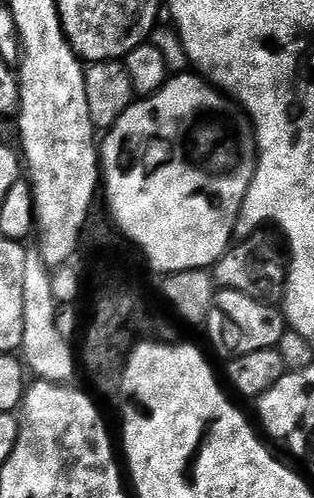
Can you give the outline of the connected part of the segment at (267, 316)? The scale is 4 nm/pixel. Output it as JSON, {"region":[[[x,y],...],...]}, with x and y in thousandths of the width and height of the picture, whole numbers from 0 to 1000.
{"region":[[[697,580],[682,594],[682,608],[662,627],[650,663],[669,669],[669,687],[729,723],[752,715],[780,715],[790,707],[815,707],[828,699],[885,697],[892,675],[917,661],[908,629],[882,622],[882,612],[831,606],[803,594],[777,594],[764,586]]]}

